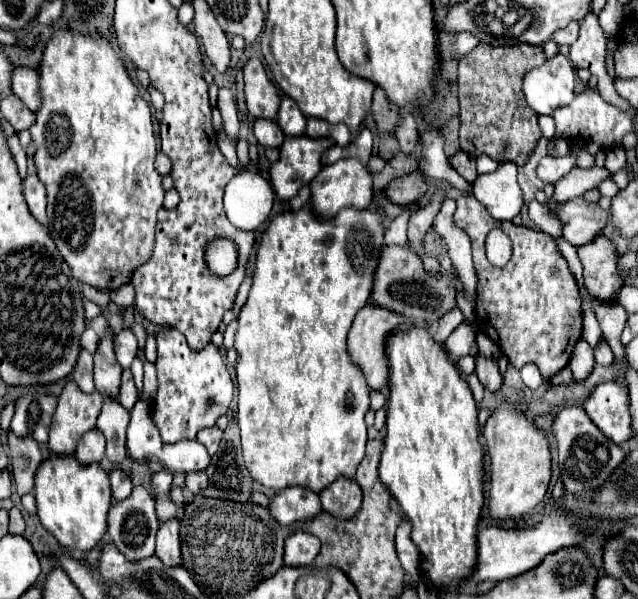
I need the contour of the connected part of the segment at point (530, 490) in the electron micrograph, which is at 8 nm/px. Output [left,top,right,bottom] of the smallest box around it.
[483,404,551,520]

